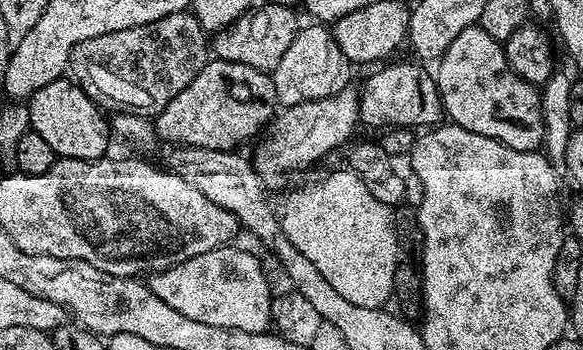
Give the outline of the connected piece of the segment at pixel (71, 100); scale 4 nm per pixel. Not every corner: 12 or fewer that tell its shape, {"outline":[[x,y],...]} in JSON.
{"outline":[[68,77],[27,99],[58,158],[106,157],[111,126]]}

